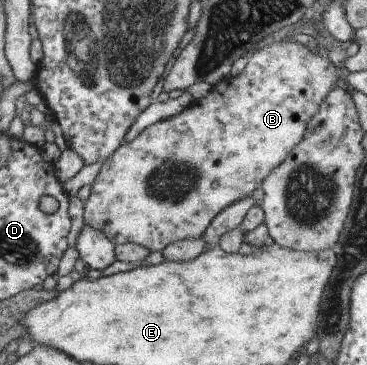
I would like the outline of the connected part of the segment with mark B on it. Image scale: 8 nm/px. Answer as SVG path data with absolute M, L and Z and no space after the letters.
M293 40L259 48L248 57L247 66L239 76L231 75L213 85L206 98L144 129L105 163L86 201L86 224L105 232L118 246L141 244L151 252L164 253L177 240L204 236L223 208L231 207L233 202L247 198L255 188L261 187L267 174L303 140L307 124L317 114L325 96L339 84L340 74L329 58Z

